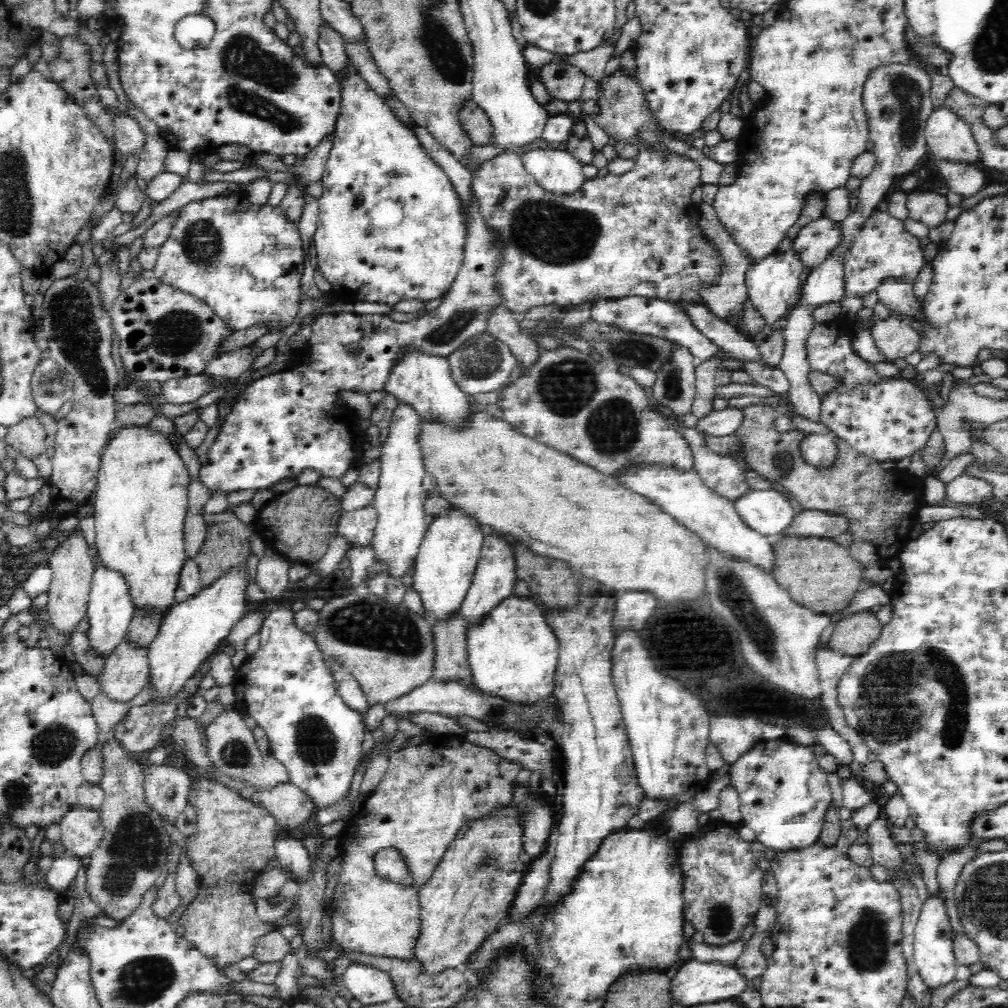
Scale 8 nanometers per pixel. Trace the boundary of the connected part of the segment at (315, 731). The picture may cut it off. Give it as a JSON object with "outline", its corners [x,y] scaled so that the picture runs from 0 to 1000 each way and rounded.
{"outline":[[[274,601],[258,618],[257,643],[232,671],[234,697],[264,725],[267,746],[282,758],[288,769],[288,777],[300,785],[312,800],[319,804],[333,798],[345,798],[349,773],[360,750],[361,709],[343,699],[334,688],[333,676],[317,642],[312,632],[295,622],[289,603]]]}

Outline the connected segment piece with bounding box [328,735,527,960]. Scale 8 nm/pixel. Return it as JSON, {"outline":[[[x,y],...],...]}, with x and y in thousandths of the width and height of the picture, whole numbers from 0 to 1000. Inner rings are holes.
{"outline":[[[437,729],[434,733],[421,735],[415,740],[391,745],[379,775],[362,791],[349,819],[341,819],[337,826],[341,856],[325,903],[329,914],[329,929],[335,940],[339,940],[341,944],[354,944],[364,948],[411,952],[413,935],[417,931],[416,886],[419,879],[428,873],[429,865],[437,857],[455,823],[472,812],[502,802],[504,797],[508,797],[508,789],[515,782],[515,774],[519,772],[523,771],[516,758],[497,752],[490,745],[452,729]],[[385,840],[399,844],[399,848],[403,850],[411,873],[407,880],[397,880],[375,872],[371,847]]]}

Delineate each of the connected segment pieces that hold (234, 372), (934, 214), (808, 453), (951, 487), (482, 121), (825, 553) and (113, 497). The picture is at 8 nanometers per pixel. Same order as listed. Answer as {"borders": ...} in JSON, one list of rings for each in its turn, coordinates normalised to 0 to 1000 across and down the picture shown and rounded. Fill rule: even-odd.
{"borders":[[[[249,342],[236,344],[234,347],[218,351],[212,359],[206,361],[202,370],[208,371],[210,374],[222,374],[238,378],[254,357],[256,357],[256,351]]],[[[913,188],[900,191],[899,204],[902,214],[926,227],[938,219],[940,198],[938,193],[925,188]]],[[[798,431],[791,441],[795,453],[813,465],[822,463],[831,449],[829,439],[817,431]]],[[[960,469],[953,470],[938,480],[938,490],[936,500],[956,500],[962,502],[968,499],[976,499],[985,492],[984,479],[972,473]]],[[[462,98],[453,109],[453,120],[470,145],[483,144],[488,126],[481,111],[468,99]]],[[[782,534],[767,535],[766,542],[770,560],[765,570],[788,597],[802,601],[813,609],[829,609],[846,595],[856,573],[857,561],[843,553],[841,544],[836,544],[825,535]]],[[[149,420],[119,423],[100,446],[92,500],[95,543],[99,558],[119,566],[127,576],[133,603],[167,607],[174,599],[172,591],[185,553],[182,524],[187,510],[188,478],[184,457],[173,446],[171,437],[161,428],[149,424]]]]}

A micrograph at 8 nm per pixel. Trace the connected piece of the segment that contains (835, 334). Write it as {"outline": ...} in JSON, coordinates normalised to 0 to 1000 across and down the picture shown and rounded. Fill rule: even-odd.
{"outline":[[[831,315],[829,319],[808,320],[800,335],[800,357],[803,367],[820,371],[828,375],[830,379],[828,384],[815,392],[815,419],[823,425],[825,431],[839,437],[853,450],[871,459],[889,458],[895,454],[901,454],[919,442],[927,425],[930,425],[927,404],[922,399],[922,395],[919,395],[911,386],[911,383],[907,383],[907,378],[873,373],[865,361],[855,356],[845,343],[843,333],[839,331],[845,322],[843,319],[835,319],[835,315]]]}

